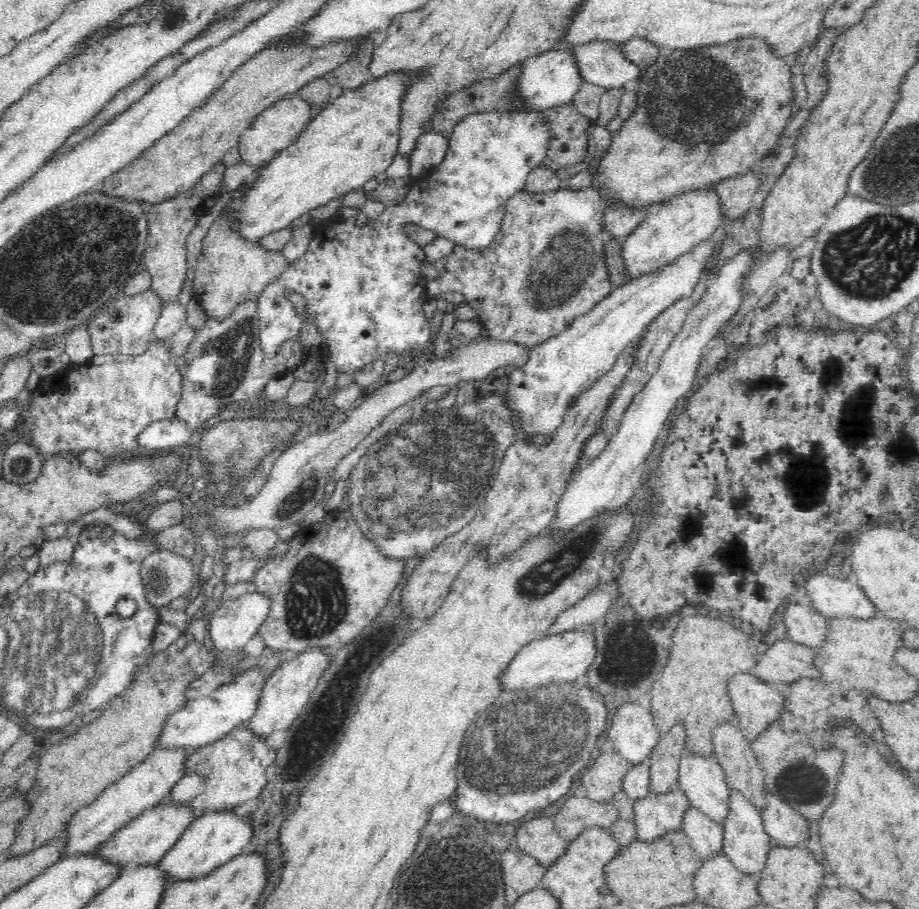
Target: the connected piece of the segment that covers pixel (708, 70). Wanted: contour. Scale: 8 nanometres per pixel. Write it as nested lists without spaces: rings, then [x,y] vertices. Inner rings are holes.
[[[756,38],[675,49],[668,56],[658,54],[649,67],[640,71],[633,85],[636,108],[620,128],[612,128],[612,142],[592,175],[599,194],[609,206],[648,208],[756,169],[792,116],[794,94],[790,78],[788,60],[772,54],[765,42]]]

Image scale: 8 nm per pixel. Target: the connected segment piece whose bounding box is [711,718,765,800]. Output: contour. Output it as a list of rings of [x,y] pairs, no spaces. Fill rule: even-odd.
[[[735,720],[712,729],[712,754],[723,768],[727,786],[738,790],[748,800],[765,792],[764,775],[751,742],[741,733]]]

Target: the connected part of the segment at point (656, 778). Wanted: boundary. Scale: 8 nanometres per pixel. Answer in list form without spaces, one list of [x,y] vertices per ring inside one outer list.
[[[676,722],[666,734],[660,734],[656,746],[648,756],[649,788],[656,794],[667,794],[678,787],[679,760],[685,749],[685,730]]]

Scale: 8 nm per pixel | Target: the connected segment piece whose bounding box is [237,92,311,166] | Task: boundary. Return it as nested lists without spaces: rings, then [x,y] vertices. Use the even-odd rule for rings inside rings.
[[[298,92],[285,95],[272,104],[270,108],[264,109],[251,122],[250,126],[242,131],[237,145],[241,159],[252,166],[260,166],[278,151],[294,144],[299,132],[311,121],[310,110],[310,104],[308,101],[302,100]]]

